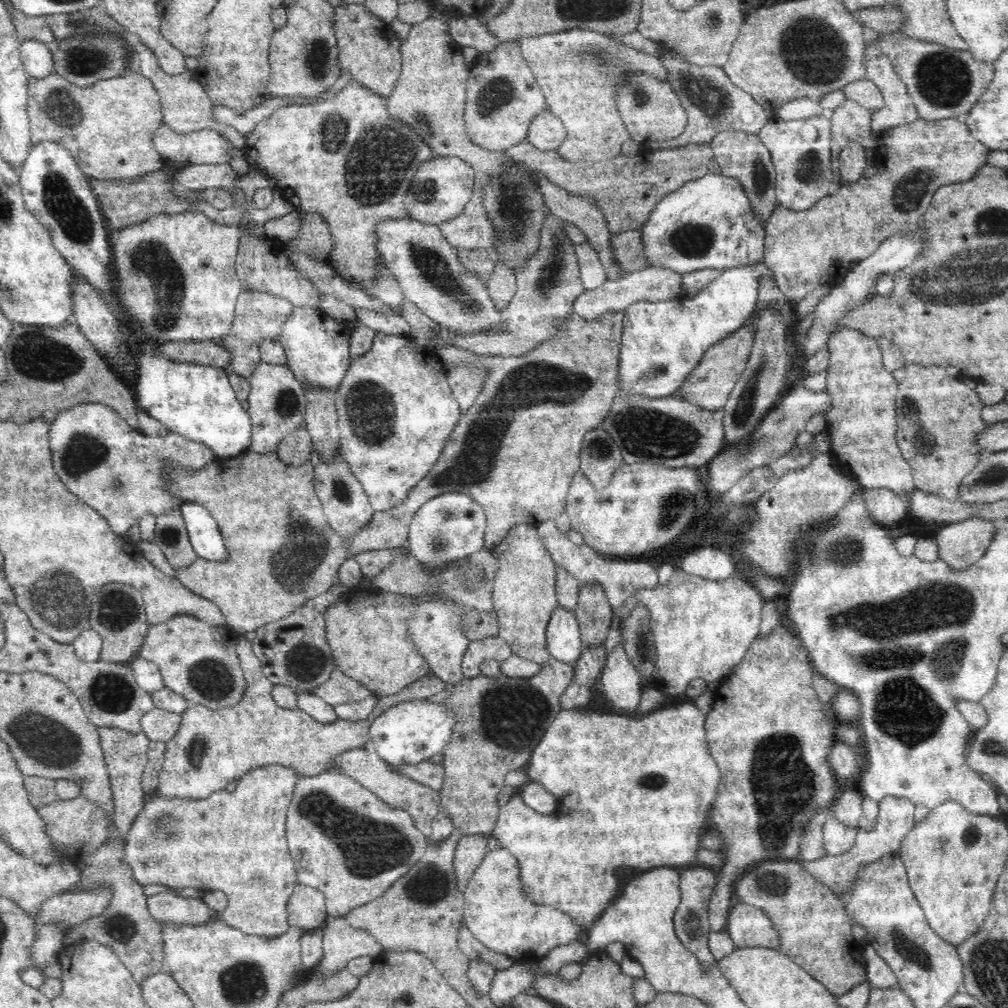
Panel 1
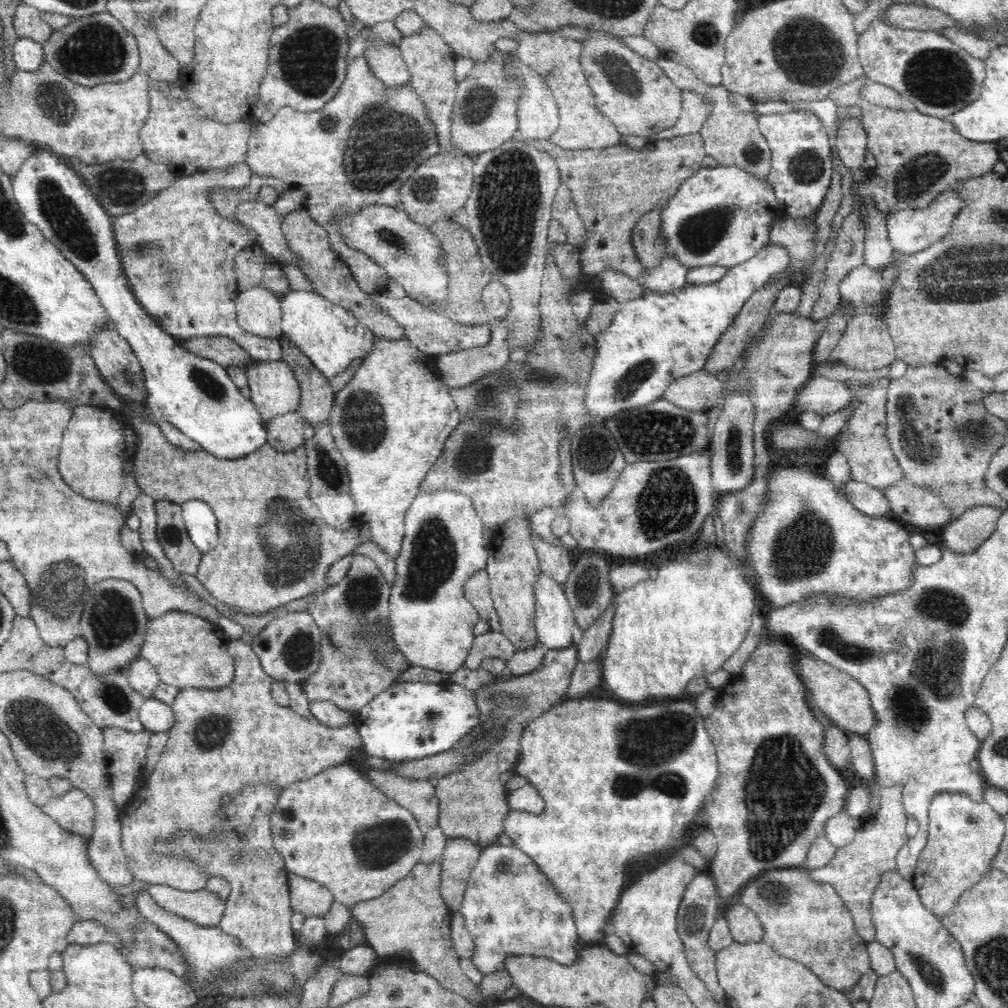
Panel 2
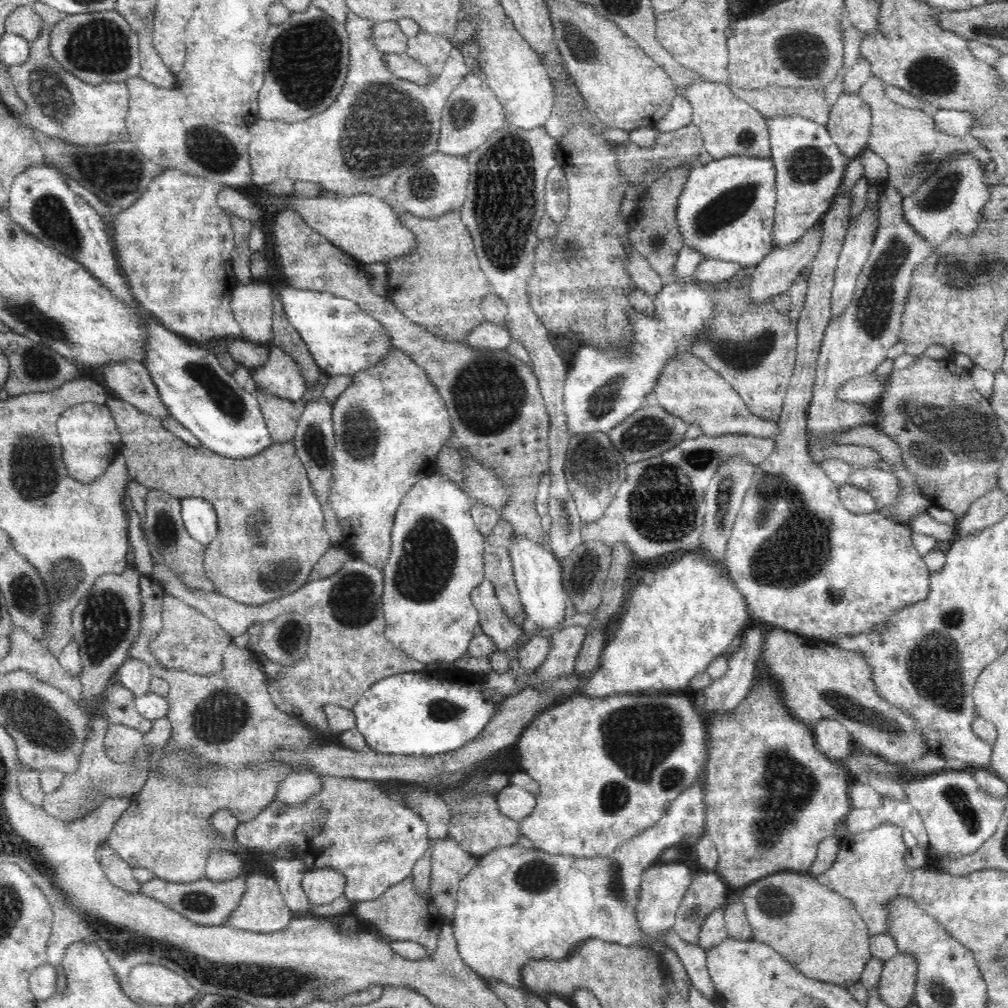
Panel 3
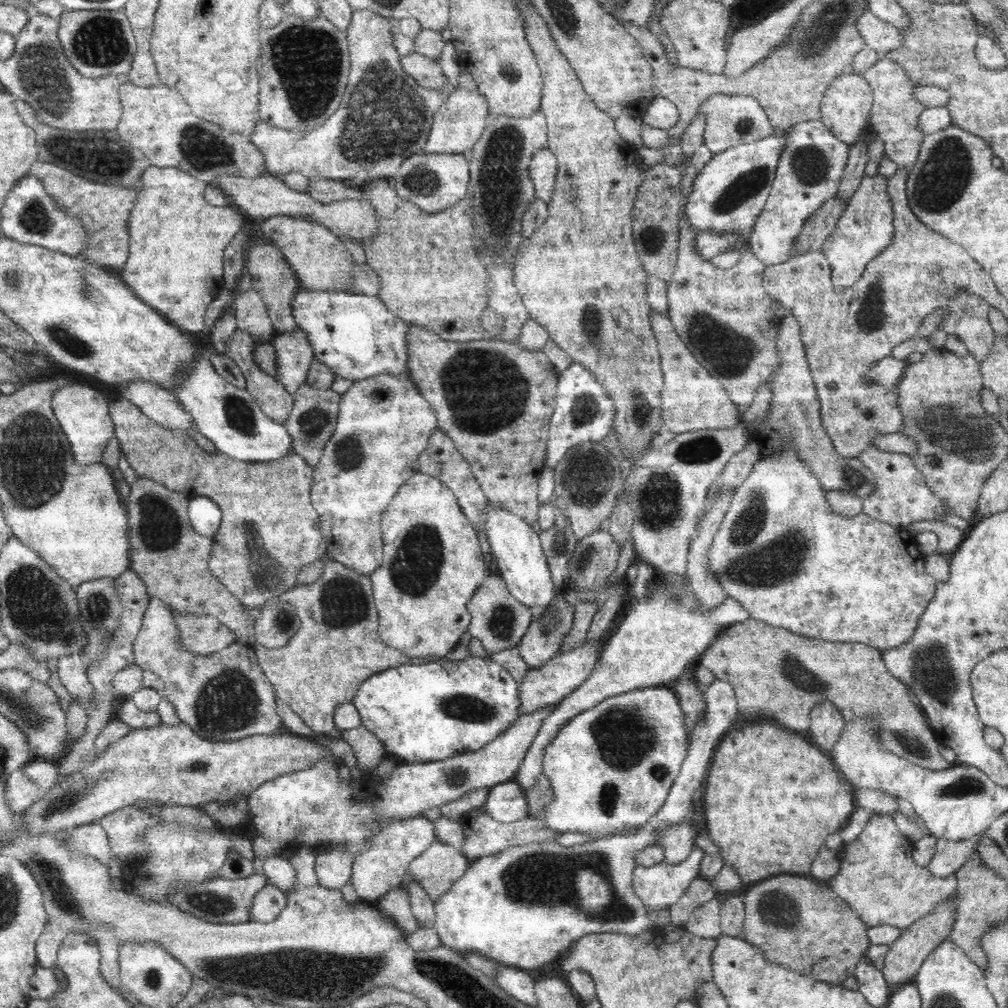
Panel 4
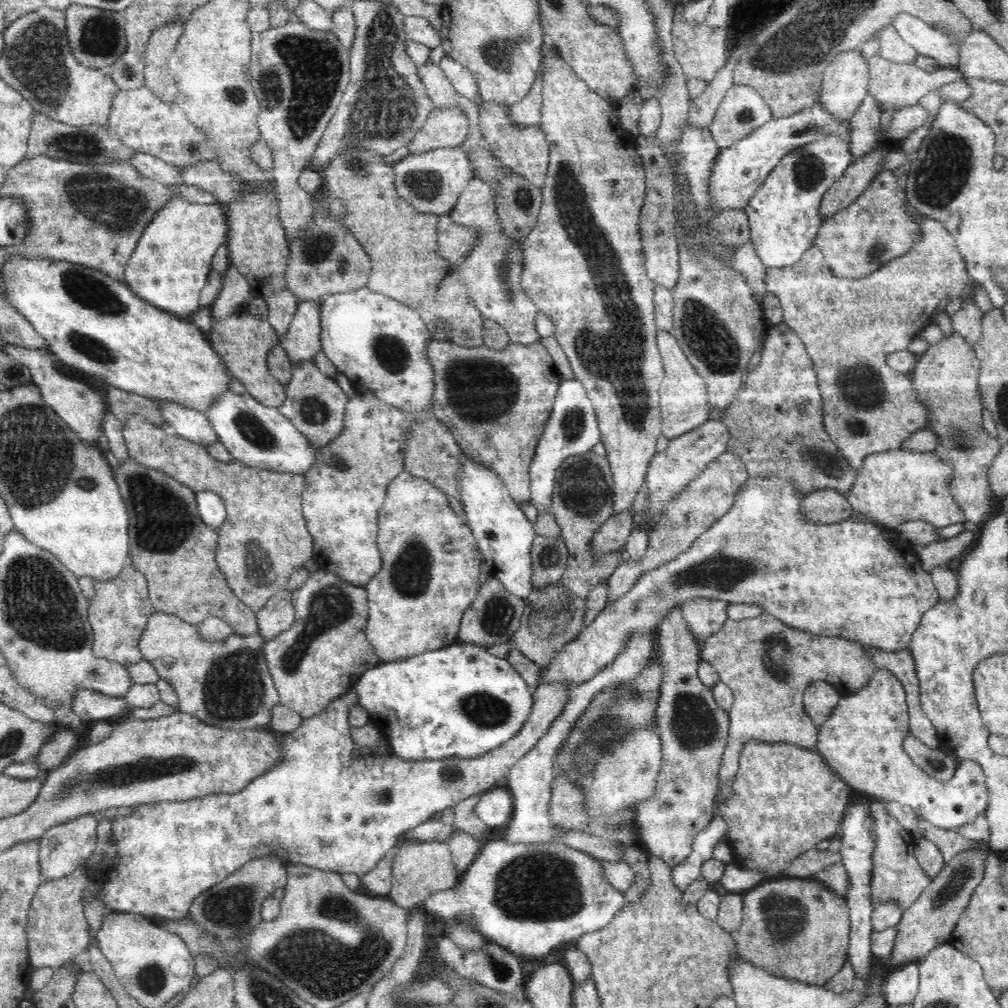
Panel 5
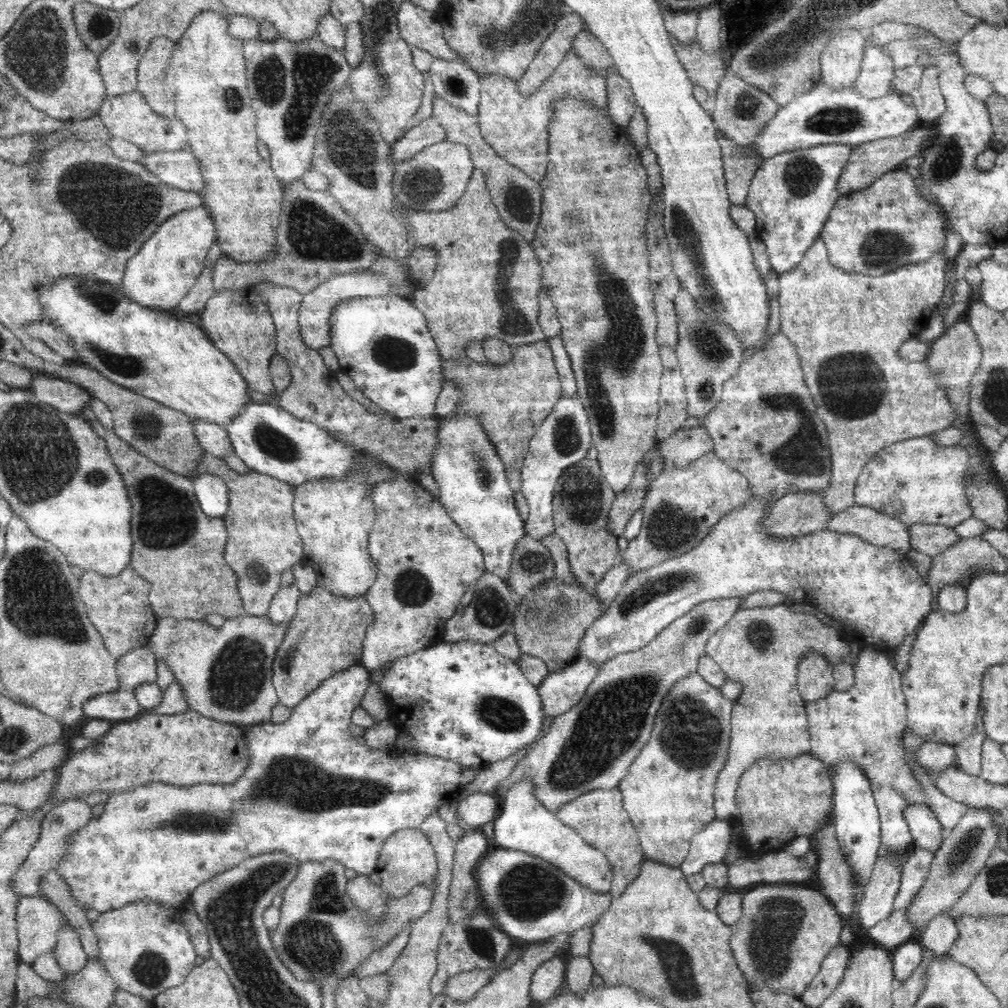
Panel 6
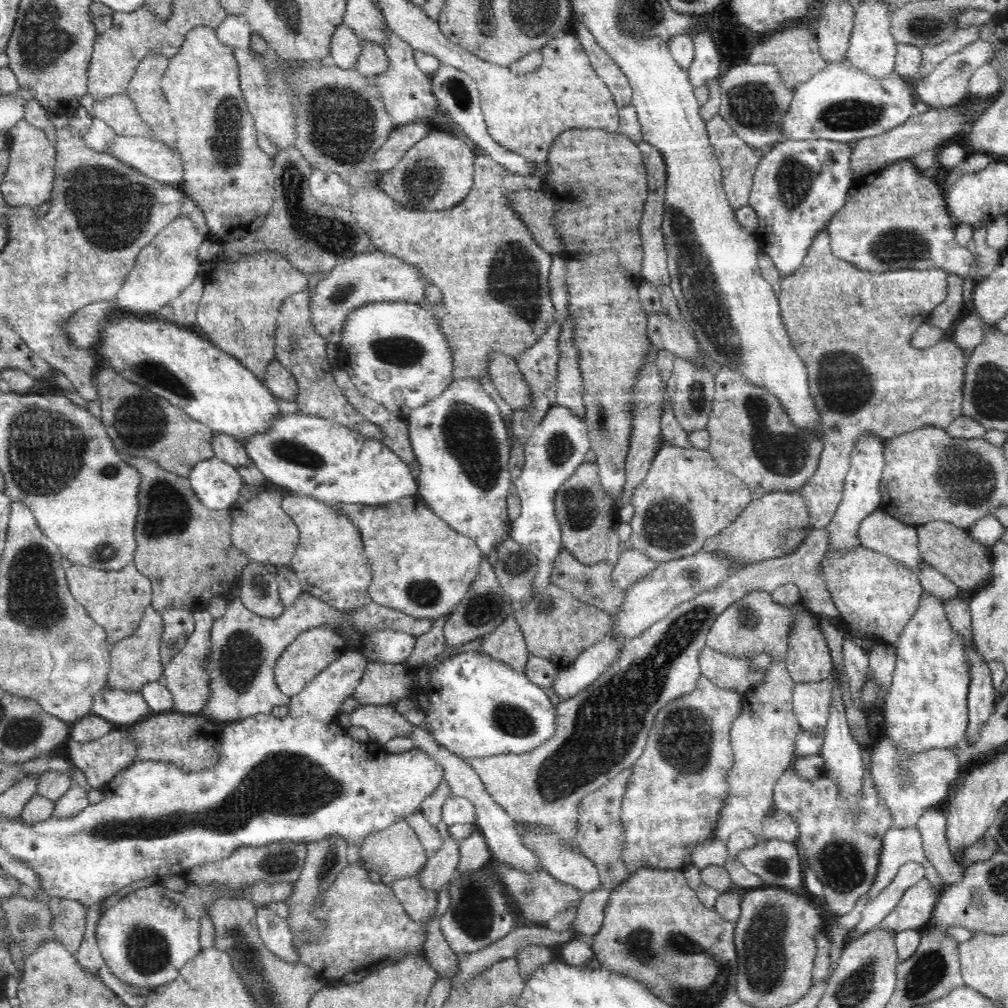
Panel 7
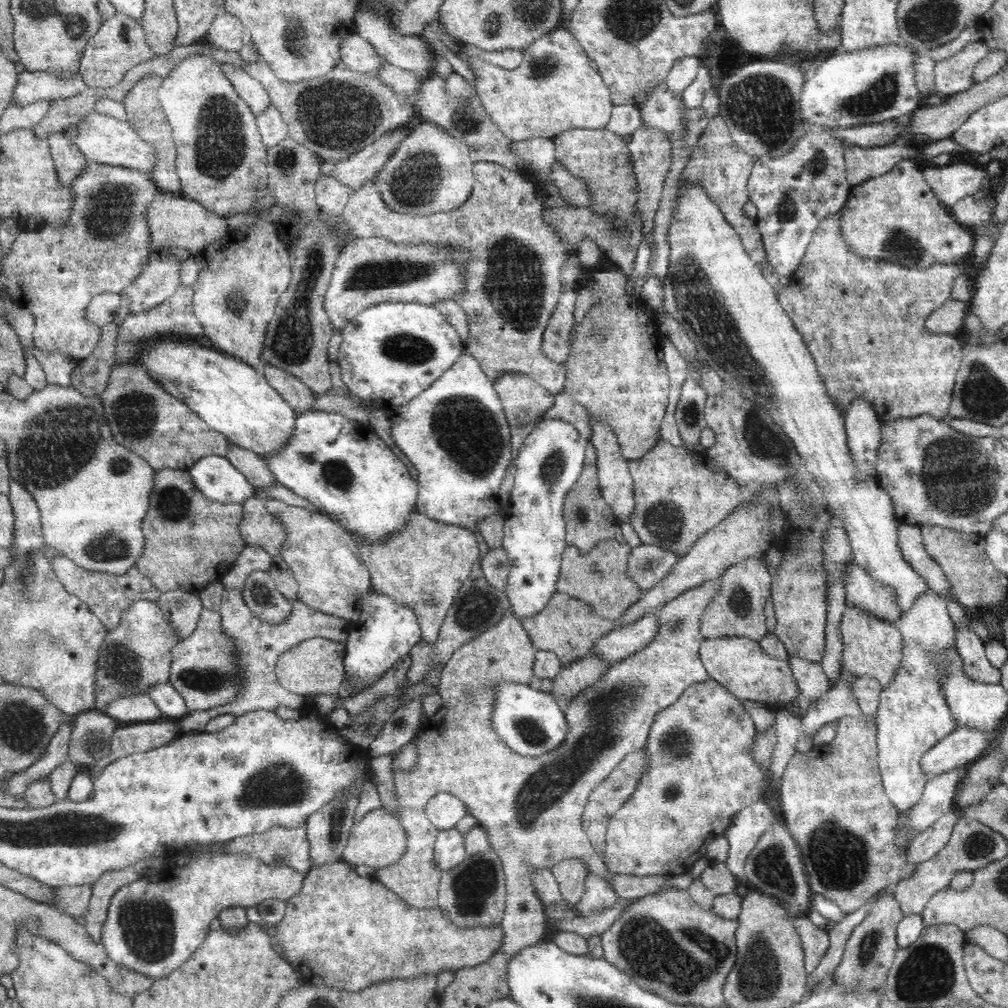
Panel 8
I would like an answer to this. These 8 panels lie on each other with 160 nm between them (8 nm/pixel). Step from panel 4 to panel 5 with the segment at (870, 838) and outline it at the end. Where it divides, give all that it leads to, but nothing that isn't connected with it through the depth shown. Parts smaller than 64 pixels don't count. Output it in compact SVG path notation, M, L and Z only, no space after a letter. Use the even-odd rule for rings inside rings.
M874 800L869 805L869 815L873 820L875 836L874 854L872 854L870 900L874 909L880 902L897 904L902 911L908 910L916 898L928 888L932 877L928 877L915 857L917 841L911 832L902 826L885 809L881 801Z

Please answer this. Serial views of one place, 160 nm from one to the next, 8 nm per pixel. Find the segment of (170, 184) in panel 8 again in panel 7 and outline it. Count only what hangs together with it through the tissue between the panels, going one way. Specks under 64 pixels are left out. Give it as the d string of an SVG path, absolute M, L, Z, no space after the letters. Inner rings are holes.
M150 53L142 57L126 92L130 95L130 99L134 101L134 106L138 109L138 115L154 131L154 138L176 150L176 129L174 128L172 115L170 115L168 108L168 99L166 99L166 95L164 95L161 87L161 80L168 64L169 58L166 55L162 55L162 53Z

